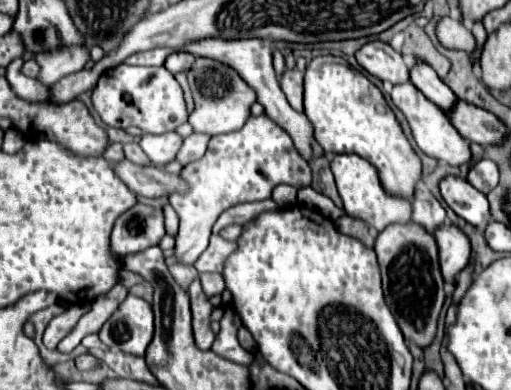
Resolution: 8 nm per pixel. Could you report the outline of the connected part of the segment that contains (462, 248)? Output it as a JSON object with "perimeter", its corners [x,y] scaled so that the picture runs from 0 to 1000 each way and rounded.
{"perimeter":[[[861,579],[849,600],[861,651],[861,692],[873,723],[892,728],[892,703],[916,677],[920,615],[892,579]]]}

